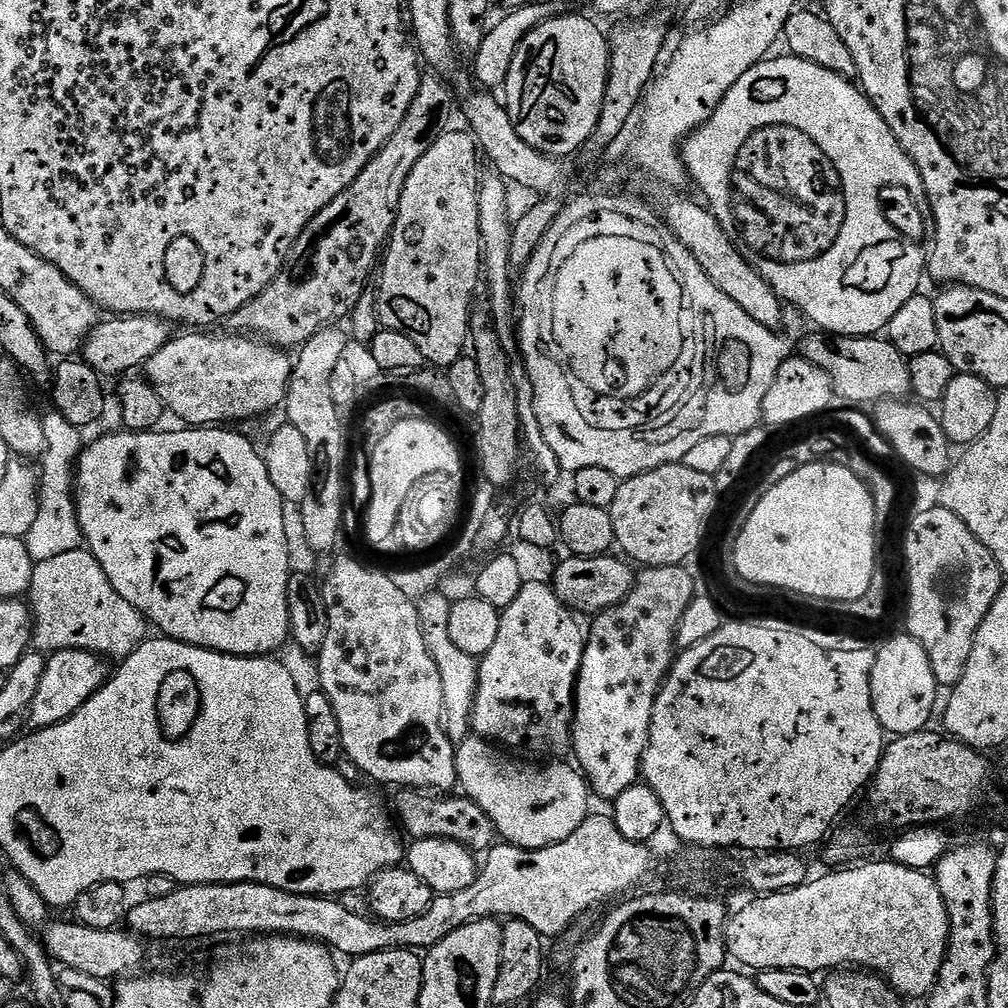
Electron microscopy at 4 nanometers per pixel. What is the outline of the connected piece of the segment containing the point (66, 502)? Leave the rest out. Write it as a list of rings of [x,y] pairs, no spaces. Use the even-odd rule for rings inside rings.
[[[50,408],[41,417],[43,433],[46,439],[44,454],[41,457],[42,476],[38,478],[37,498],[39,512],[30,530],[24,537],[27,553],[33,563],[46,561],[55,555],[69,553],[81,545],[83,533],[80,530],[80,520],[77,518],[74,483],[75,466],[80,453],[84,449],[83,433],[76,428],[55,408]]]

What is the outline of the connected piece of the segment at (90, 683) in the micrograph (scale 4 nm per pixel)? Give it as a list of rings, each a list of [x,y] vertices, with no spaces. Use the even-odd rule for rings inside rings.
[[[66,650],[51,653],[42,682],[38,686],[38,694],[34,696],[28,724],[33,729],[39,730],[69,720],[91,696],[104,687],[110,676],[110,668],[104,664],[107,663],[94,652]]]

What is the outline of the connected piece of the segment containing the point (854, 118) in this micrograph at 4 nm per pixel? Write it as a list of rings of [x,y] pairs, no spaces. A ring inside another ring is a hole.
[[[791,54],[783,55],[773,55],[761,60],[750,70],[746,70],[746,74],[742,74],[742,78],[734,82],[734,86],[730,86],[718,110],[714,110],[712,117],[685,139],[682,145],[684,167],[690,180],[692,176],[693,182],[700,187],[699,195],[716,215],[716,221],[735,239],[742,255],[751,262],[754,270],[758,270],[758,274],[762,274],[762,278],[766,278],[768,285],[776,291],[785,305],[793,304],[798,311],[805,312],[820,327],[817,329],[833,336],[874,336],[883,333],[890,318],[894,318],[894,314],[898,314],[898,310],[902,310],[902,306],[906,306],[906,302],[910,302],[910,298],[921,291],[920,279],[923,281],[926,276],[926,241],[930,236],[930,209],[924,183],[914,162],[906,155],[898,138],[894,138],[890,126],[886,126],[882,114],[878,114],[878,110],[853,81],[814,62],[806,62]],[[791,180],[796,187],[792,192],[794,199],[800,200],[812,192],[812,216],[796,216],[795,210],[788,208],[783,188]]]

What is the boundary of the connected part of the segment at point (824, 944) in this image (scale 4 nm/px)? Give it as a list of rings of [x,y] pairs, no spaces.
[[[895,862],[872,863],[844,866],[829,871],[832,872],[829,876],[809,879],[807,884],[797,888],[752,898],[733,920],[731,917],[727,921],[724,930],[727,955],[745,964],[740,965],[745,969],[752,968],[748,970],[756,972],[798,970],[821,974],[855,966],[887,980],[888,987],[901,997],[931,996],[948,954],[950,922],[942,894],[927,871],[907,868]]]

